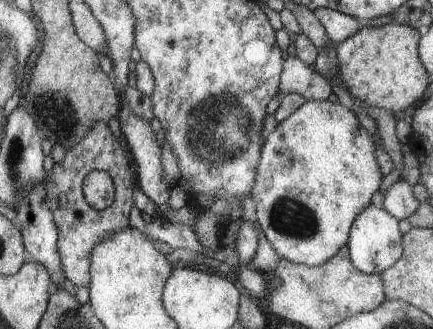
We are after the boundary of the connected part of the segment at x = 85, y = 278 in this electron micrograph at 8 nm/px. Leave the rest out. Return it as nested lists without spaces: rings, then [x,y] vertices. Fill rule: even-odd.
[[[95,123],[84,139],[77,143],[64,155],[62,163],[54,164],[46,176],[47,202],[58,223],[59,241],[58,253],[61,259],[63,274],[75,287],[89,287],[91,283],[91,253],[95,247],[112,234],[129,226],[128,215],[132,211],[132,193],[136,187],[135,165],[128,163],[126,151],[108,124]],[[92,170],[102,170],[108,173],[115,185],[114,203],[103,210],[92,209],[86,203],[82,184],[87,173]]]

